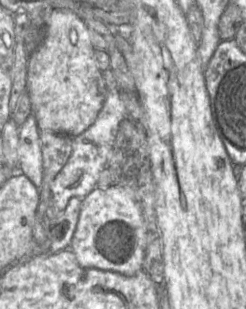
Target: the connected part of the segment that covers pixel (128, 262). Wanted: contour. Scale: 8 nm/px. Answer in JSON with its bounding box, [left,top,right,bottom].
[70,184,146,275]

